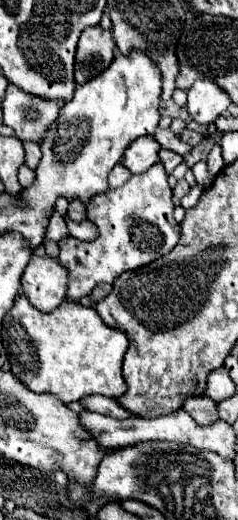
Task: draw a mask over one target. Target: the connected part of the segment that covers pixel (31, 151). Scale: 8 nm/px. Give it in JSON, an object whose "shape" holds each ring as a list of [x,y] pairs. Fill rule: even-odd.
{"shape":[[[23,142],[23,148],[25,148],[25,166],[29,166],[31,170],[35,170],[37,164],[39,164],[39,160],[41,160],[39,144],[35,144],[35,142]]]}

